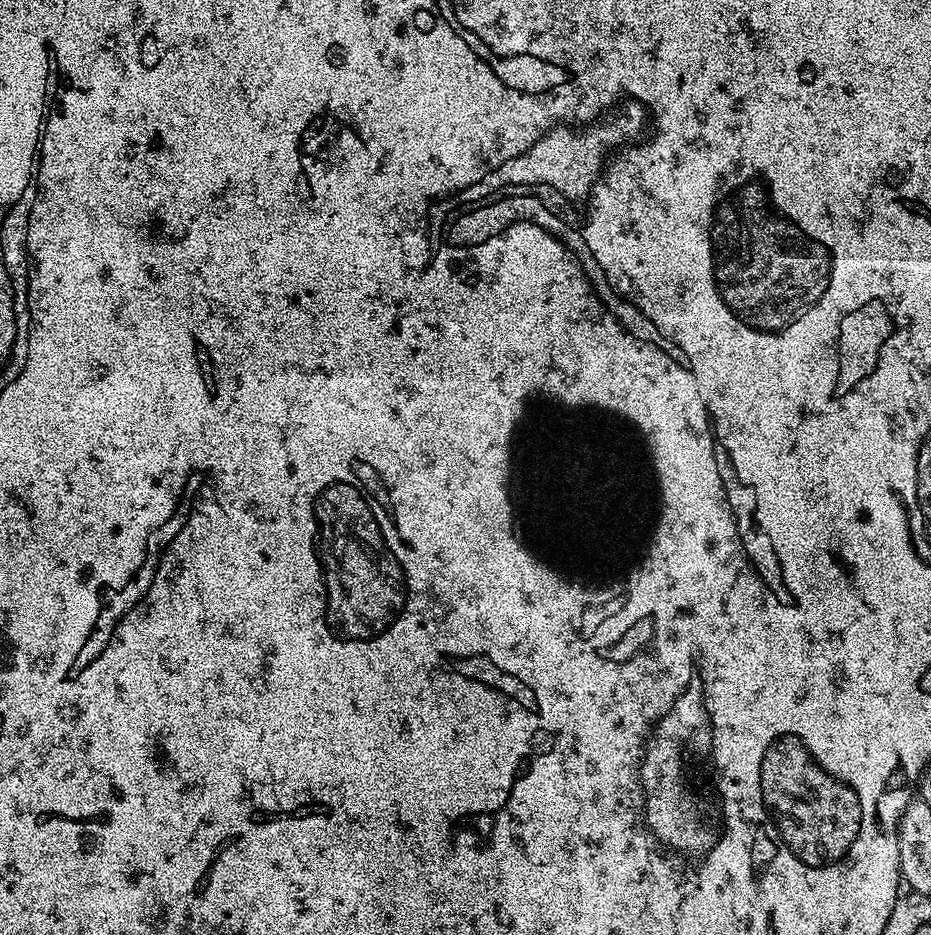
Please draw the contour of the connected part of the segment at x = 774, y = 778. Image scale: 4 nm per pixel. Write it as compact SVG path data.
M800 732L784 736L784 740L770 748L764 760L762 782L768 804L774 808L776 818L782 822L782 828L788 834L788 842L800 856L808 862L820 862L832 856L832 868L848 868L848 856L852 856L852 848L856 848L856 840L860 840L860 832L864 832L864 800L860 800L860 792L856 792L856 784L852 784L852 780L844 780L844 776L836 776L836 772L828 769L824 760L812 752L812 744L808 744Z

